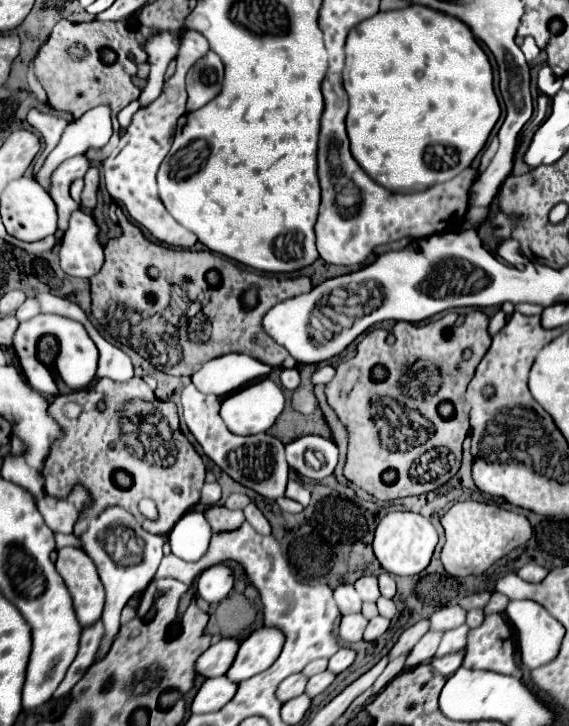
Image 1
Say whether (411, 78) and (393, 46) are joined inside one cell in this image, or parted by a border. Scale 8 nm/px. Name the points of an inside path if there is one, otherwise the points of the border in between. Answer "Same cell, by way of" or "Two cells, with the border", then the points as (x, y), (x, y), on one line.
Same cell, by way of (406, 63)

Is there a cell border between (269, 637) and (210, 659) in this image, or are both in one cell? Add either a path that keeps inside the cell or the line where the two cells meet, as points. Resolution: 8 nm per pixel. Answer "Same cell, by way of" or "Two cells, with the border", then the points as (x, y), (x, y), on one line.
Two cells, with the border (225, 675), (227, 673), (227, 670), (229, 670), (229, 668), (233, 665), (233, 662), (235, 661), (240, 646), (240, 640)

